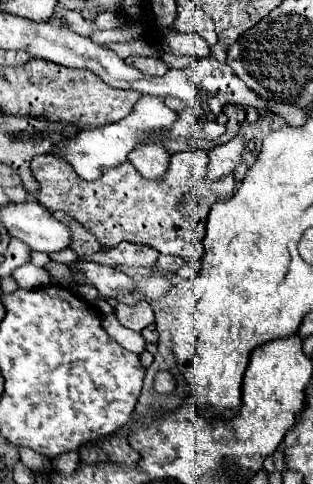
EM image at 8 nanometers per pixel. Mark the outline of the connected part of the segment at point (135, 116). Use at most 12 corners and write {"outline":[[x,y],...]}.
{"outline":[[142,94],[114,124],[52,146],[80,178],[96,180],[176,120],[160,98]]}

